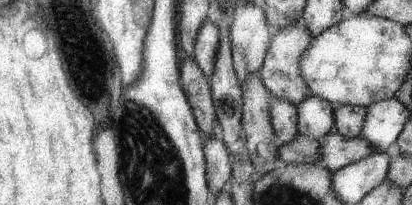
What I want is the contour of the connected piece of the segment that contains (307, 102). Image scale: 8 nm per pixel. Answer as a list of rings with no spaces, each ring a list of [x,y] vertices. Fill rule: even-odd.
[[[310,95],[298,106],[299,134],[321,143],[335,128],[334,104],[318,95]]]

